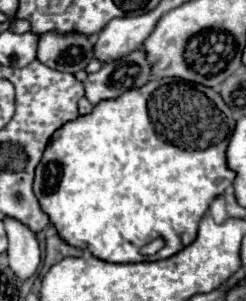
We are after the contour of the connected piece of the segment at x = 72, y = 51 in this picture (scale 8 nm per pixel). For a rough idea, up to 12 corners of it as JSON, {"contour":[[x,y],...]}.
{"contour":[[46,32],[38,60],[60,72],[82,72],[94,38]]}

